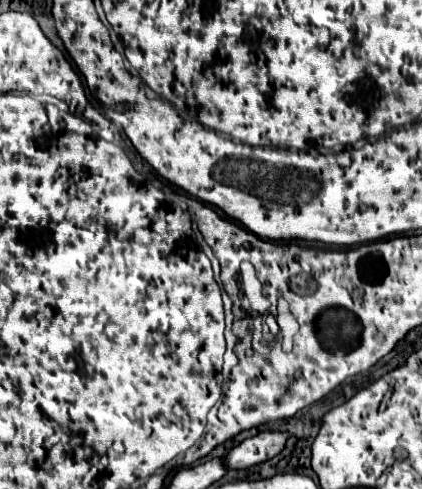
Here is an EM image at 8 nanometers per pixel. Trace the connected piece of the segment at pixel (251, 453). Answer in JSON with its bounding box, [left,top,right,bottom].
[225,431,289,469]

